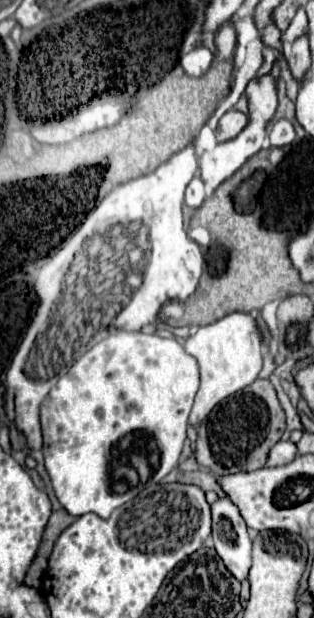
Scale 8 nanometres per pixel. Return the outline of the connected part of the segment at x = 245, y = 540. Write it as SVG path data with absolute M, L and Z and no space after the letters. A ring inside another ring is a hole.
M217 499L211 505L211 511L215 551L225 561L227 569L239 581L245 581L251 569L251 539L247 525L231 499Z

